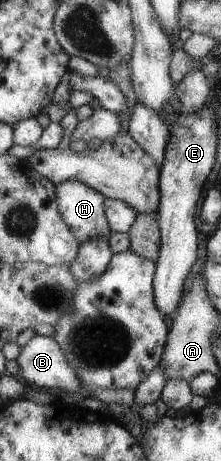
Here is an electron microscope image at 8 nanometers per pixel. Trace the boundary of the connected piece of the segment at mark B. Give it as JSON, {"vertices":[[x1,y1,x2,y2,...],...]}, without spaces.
{"vertices":[[35,334,16,358,19,375,28,383,64,392,80,390,81,379,73,365,69,365,60,343,52,337]]}

